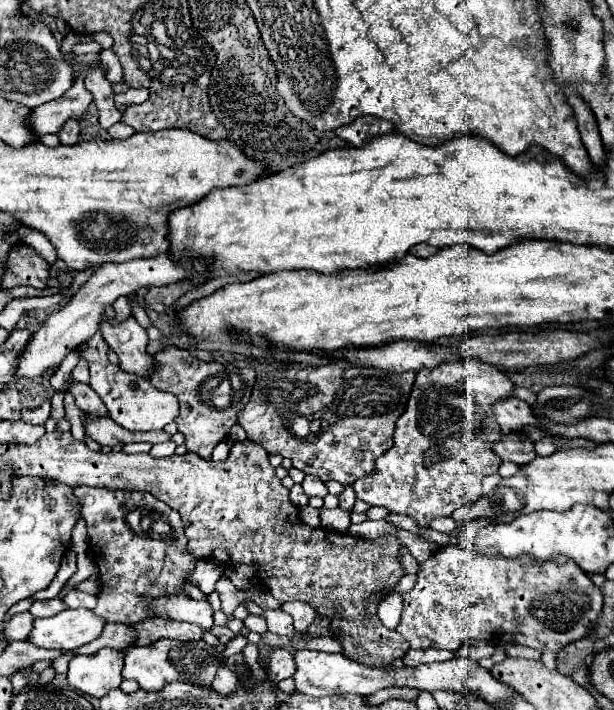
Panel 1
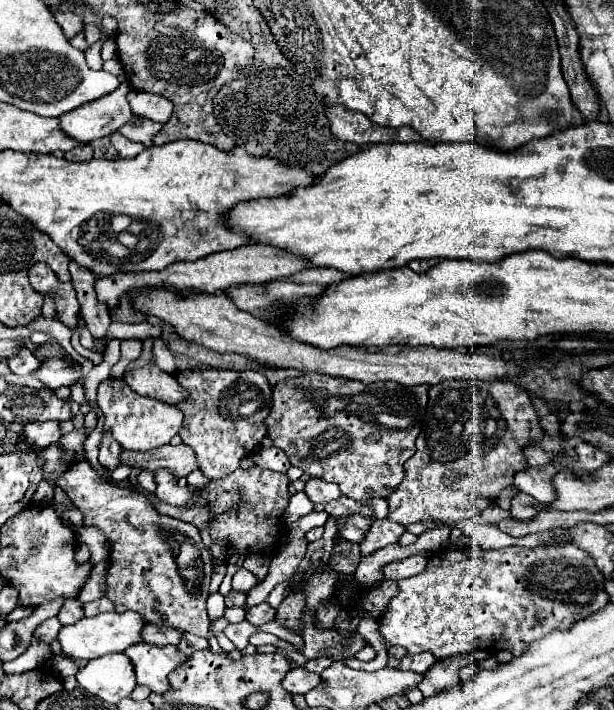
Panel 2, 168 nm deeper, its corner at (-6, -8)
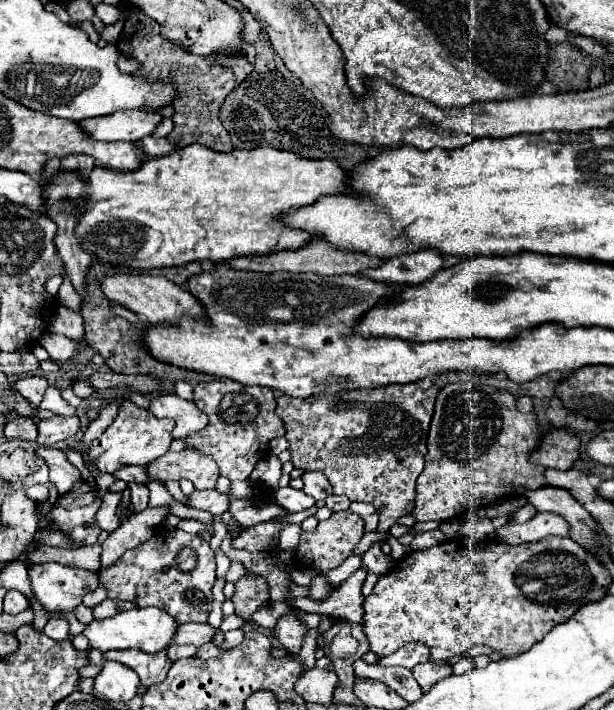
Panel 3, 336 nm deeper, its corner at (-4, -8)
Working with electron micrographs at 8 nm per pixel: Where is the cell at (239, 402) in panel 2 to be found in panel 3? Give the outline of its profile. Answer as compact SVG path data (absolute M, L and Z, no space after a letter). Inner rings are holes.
M215 378L193 388L193 402L209 416L209 424L203 430L185 436L183 442L187 448L213 458L219 466L219 472L229 480L247 480L253 466L269 454L269 440L285 434L283 422L275 414L275 396L271 388L245 386L235 380Z

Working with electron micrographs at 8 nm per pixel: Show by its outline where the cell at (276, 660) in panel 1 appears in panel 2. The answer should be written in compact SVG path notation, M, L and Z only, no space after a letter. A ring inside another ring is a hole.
M293 668L285 678L283 678L283 688L289 694L307 694L311 692L315 686L319 686L321 676L313 674L305 668Z

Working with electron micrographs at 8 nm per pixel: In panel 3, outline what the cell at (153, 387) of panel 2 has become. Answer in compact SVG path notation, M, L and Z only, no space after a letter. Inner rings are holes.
M157 392L151 396L149 410L157 418L173 418L175 430L173 438L183 438L185 434L193 434L207 426L207 416L201 412L195 402L183 400L173 392Z

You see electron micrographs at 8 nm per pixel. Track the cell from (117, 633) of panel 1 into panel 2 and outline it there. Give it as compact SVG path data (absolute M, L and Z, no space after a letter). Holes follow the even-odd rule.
M149 624L149 626L143 628L143 642L153 644L153 646L167 646L167 644L179 646L181 636L183 636L183 630L175 630L175 628L169 628L169 626Z

